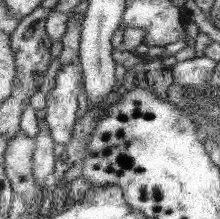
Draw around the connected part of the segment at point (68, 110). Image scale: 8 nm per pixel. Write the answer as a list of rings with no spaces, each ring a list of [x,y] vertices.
[[[74,63],[63,65],[54,80],[55,86],[45,96],[46,113],[42,118],[48,123],[54,142],[64,145],[69,142],[76,124],[75,112],[78,110],[78,96],[80,96],[81,66]]]

